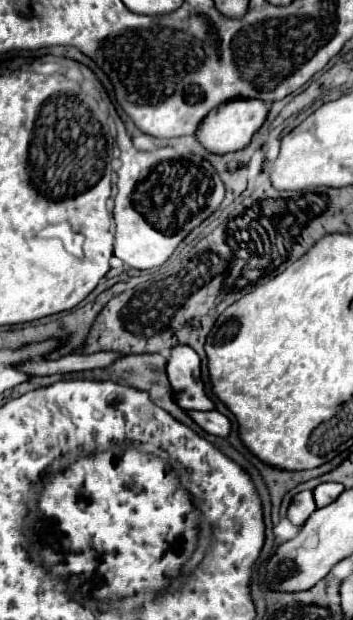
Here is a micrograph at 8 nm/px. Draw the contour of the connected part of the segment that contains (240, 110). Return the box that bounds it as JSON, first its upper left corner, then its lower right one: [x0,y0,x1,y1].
[196,100,270,154]

